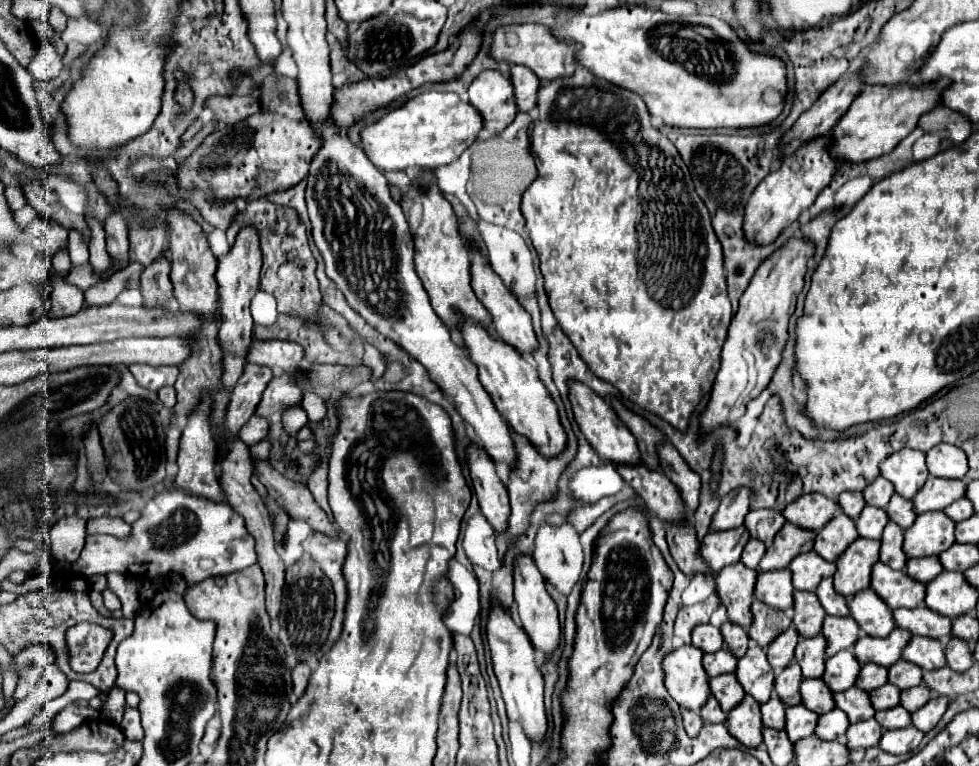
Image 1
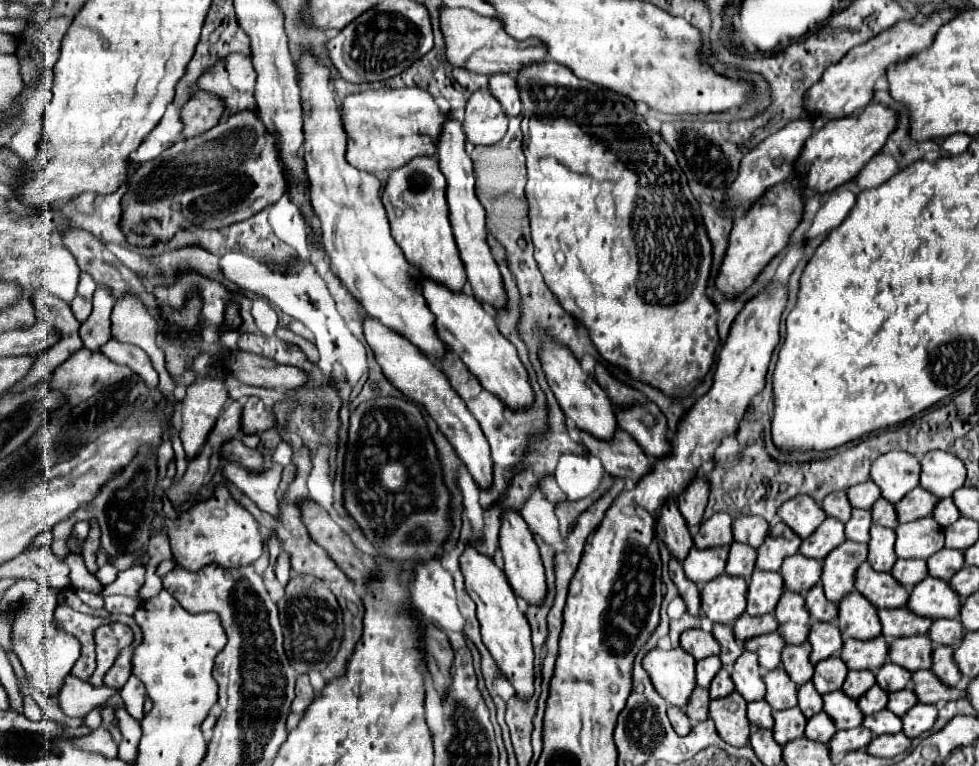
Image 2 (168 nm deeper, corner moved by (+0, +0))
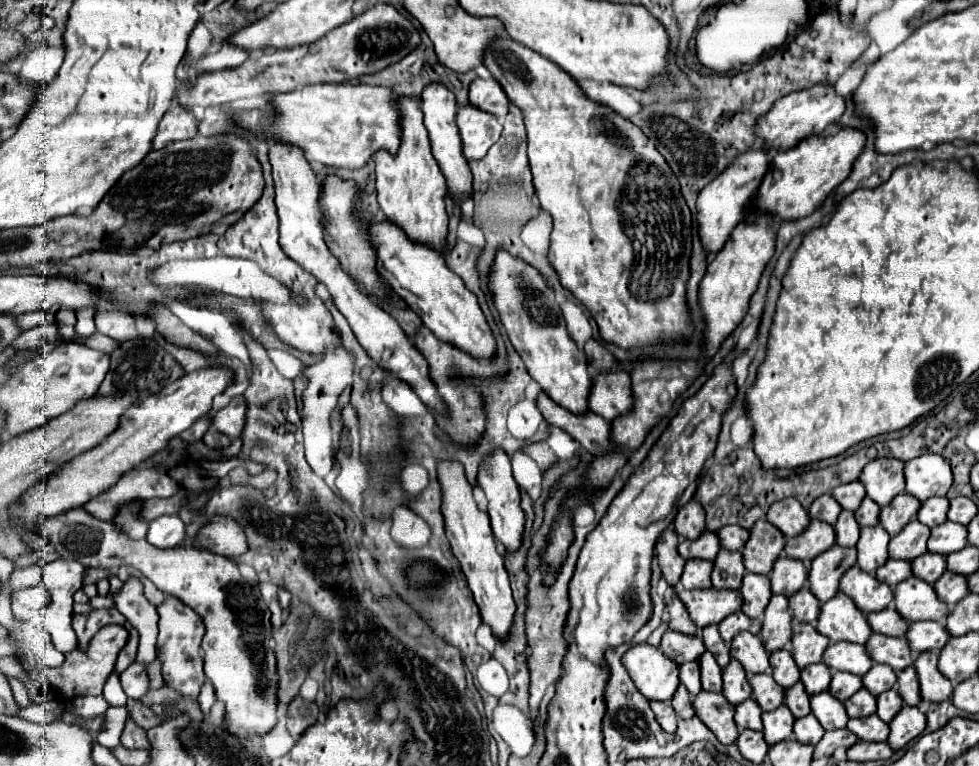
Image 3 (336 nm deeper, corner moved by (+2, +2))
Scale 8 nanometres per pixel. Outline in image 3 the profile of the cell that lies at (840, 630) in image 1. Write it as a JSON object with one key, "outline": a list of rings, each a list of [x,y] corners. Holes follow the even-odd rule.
{"outline":[[[802,622],[792,624],[792,650],[790,650],[790,654],[800,670],[806,668],[808,664],[820,662],[826,646],[828,646],[828,640],[822,634],[818,634],[814,626],[802,624]]]}

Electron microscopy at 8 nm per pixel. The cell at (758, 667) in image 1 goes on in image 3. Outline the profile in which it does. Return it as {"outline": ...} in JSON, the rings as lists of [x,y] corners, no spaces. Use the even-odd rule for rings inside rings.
{"outline":[[[730,660],[726,668],[722,668],[722,696],[738,706],[740,702],[750,698],[750,684],[746,684],[746,672],[736,660]]]}

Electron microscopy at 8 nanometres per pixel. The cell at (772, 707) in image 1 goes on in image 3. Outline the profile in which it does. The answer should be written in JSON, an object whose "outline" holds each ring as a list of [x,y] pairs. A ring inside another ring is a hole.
{"outline":[[[752,698],[744,700],[742,704],[736,706],[736,714],[734,714],[734,722],[738,726],[738,730],[744,730],[744,728],[750,728],[750,730],[762,730],[762,710],[754,704]]]}

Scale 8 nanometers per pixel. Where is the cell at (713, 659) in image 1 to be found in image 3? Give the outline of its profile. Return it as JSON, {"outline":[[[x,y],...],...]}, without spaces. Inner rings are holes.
{"outline":[[[686,662],[680,666],[680,684],[684,684],[688,688],[690,698],[694,698],[702,690],[698,662]]]}

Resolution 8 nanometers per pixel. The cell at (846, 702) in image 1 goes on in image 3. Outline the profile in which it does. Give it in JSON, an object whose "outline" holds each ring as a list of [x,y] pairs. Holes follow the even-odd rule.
{"outline":[[[820,692],[810,696],[810,708],[824,730],[844,728],[848,722],[844,704],[840,700],[834,700],[830,692]]]}

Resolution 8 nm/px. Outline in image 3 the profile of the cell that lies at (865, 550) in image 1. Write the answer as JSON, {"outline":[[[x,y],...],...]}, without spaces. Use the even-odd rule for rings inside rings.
{"outline":[[[832,546],[812,560],[808,570],[808,584],[812,594],[826,602],[838,592],[842,574],[856,564],[856,548],[838,548]]]}

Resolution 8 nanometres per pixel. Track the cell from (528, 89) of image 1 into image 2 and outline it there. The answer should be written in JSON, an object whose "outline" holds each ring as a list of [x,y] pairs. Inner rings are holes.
{"outline":[[[502,72],[502,74],[494,74],[490,76],[490,90],[492,94],[496,94],[496,98],[500,100],[500,104],[504,106],[504,112],[508,116],[520,116],[522,112],[522,100],[520,100],[520,90],[516,80]]]}

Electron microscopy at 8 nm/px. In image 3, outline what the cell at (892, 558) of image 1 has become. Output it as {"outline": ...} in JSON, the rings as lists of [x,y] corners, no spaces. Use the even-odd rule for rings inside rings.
{"outline":[[[872,526],[872,528],[860,528],[860,540],[856,544],[858,550],[858,566],[874,574],[876,568],[880,568],[888,560],[888,532],[882,526]]]}

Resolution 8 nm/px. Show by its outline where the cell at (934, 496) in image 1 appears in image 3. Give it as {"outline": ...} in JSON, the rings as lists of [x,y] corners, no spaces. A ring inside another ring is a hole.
{"outline":[[[902,492],[898,496],[894,496],[894,500],[880,510],[880,526],[890,534],[896,536],[918,512],[920,502],[914,500],[914,496]]]}

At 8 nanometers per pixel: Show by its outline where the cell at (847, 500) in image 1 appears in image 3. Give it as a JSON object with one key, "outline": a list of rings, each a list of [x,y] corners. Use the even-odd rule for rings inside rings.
{"outline":[[[830,494],[820,496],[808,508],[810,518],[816,518],[816,520],[822,520],[822,522],[828,522],[828,524],[834,524],[834,520],[838,520],[840,512],[842,512],[842,506]]]}

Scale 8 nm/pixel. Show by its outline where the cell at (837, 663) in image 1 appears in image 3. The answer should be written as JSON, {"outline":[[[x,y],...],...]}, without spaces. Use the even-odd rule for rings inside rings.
{"outline":[[[822,662],[810,664],[800,672],[800,680],[806,688],[806,694],[812,696],[812,694],[818,694],[830,686],[830,670]]]}

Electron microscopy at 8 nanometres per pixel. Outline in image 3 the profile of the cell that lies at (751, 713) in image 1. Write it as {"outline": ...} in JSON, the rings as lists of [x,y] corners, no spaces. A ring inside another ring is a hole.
{"outline":[[[700,692],[694,702],[696,716],[716,734],[716,738],[722,744],[734,744],[738,738],[738,730],[734,724],[734,706],[726,704],[726,698],[722,694],[714,692]]]}

